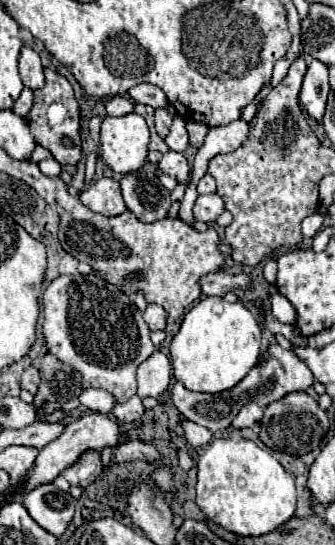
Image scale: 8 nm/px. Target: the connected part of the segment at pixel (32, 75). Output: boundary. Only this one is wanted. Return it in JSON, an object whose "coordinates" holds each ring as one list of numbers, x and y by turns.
{"coordinates":[[23,47,21,49,21,57,19,57,19,75,25,87,29,89,41,89,45,85,45,77,43,77,43,65,39,55,31,49,31,47]]}

